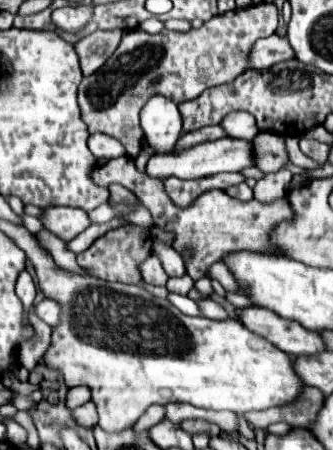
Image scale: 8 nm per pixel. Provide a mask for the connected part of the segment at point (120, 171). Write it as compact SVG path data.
M127 156L113 158L105 166L95 168L91 172L91 178L99 186L109 186L111 182L117 182L125 186L127 190L131 190L133 194L137 194L137 198L143 200L143 206L151 212L155 224L175 232L173 248L179 254L185 254L185 250L191 250L191 260L185 262L185 268L193 280L205 278L207 268L211 264L225 260L225 256L233 252L247 250L247 252L259 252L259 254L283 254L279 246L271 242L271 234L275 226L295 218L295 212L287 196L273 200L271 204L263 204L259 200L241 202L227 196L223 190L207 190L189 208L177 208L165 194L163 182L157 178L149 178L145 172L139 172L135 168L135 162Z

